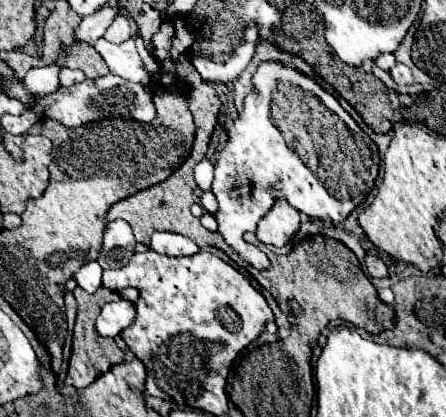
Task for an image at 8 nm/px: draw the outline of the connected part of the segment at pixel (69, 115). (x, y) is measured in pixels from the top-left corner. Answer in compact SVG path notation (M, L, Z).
M104 75L98 79L86 79L74 87L60 87L56 95L50 95L48 99L40 99L34 107L34 113L58 119L66 127L78 127L96 119L106 119L106 117L126 117L126 119L136 119L142 123L150 123L156 117L156 107L154 107L154 89L146 89L140 83L130 83L124 81L116 75Z

